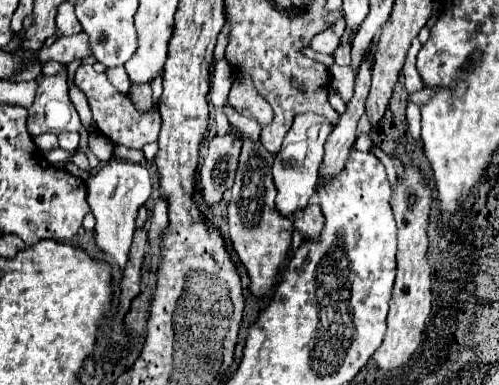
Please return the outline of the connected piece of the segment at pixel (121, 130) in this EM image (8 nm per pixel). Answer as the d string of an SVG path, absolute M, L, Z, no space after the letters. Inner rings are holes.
M81 64L75 74L75 84L87 94L89 106L93 110L93 118L101 134L105 134L113 144L123 144L129 148L143 148L149 142L157 142L159 138L159 128L161 128L161 118L159 112L139 112L131 104L129 96L121 96L115 86L107 80L105 74L99 74L93 70L91 64Z

